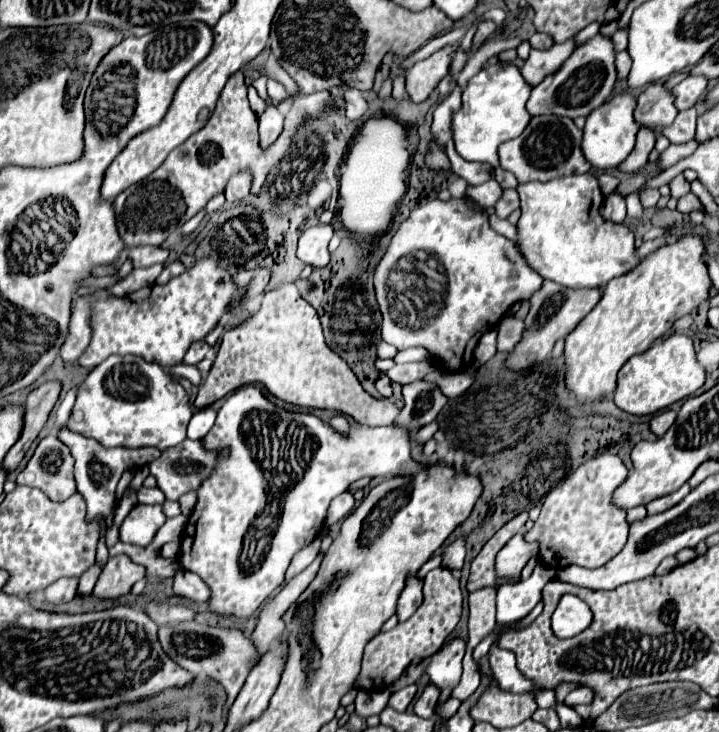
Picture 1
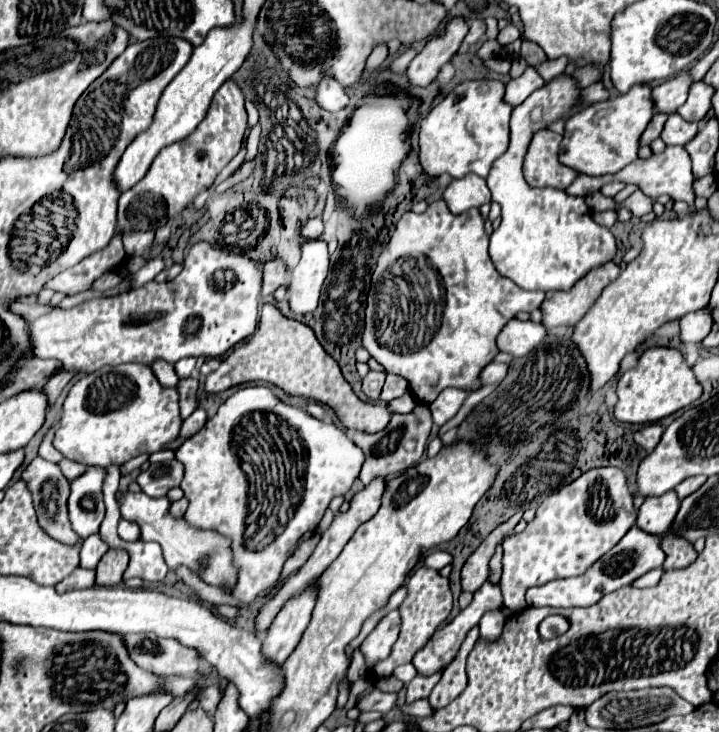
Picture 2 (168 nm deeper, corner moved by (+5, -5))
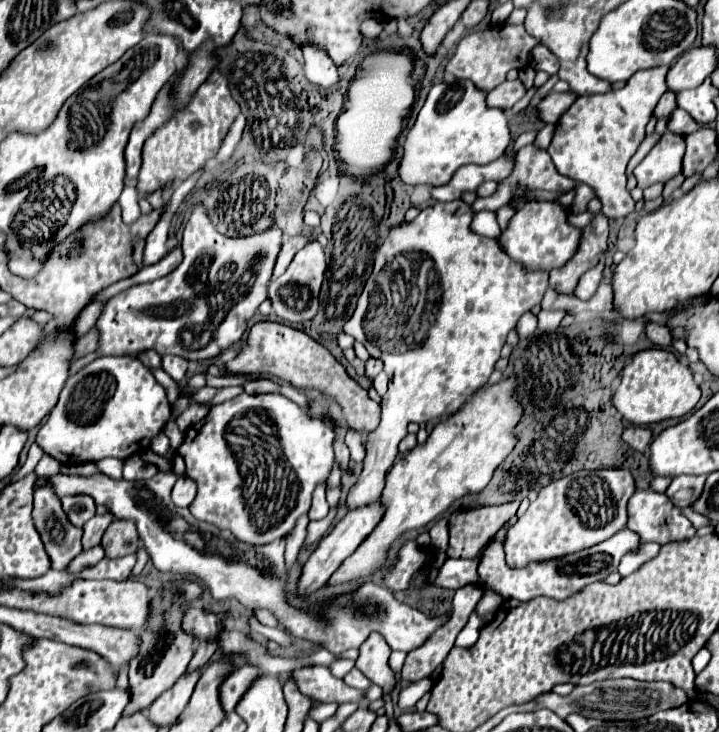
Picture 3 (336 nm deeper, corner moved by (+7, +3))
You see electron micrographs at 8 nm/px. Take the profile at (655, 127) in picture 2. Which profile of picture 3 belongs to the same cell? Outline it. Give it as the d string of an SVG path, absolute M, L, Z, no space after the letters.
M666 91L662 95L662 99L658 101L658 105L654 109L654 115L656 117L668 117L674 109L676 109L676 93L674 91Z

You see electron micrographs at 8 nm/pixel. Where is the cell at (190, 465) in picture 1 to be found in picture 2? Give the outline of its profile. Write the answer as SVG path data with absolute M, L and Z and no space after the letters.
M178 459L152 463L138 475L138 485L150 497L164 497L172 487L178 487L184 477L184 465Z

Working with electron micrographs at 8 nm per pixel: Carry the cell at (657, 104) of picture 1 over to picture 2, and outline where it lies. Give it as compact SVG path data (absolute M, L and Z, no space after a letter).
M680 73L672 79L662 81L652 89L652 101L654 101L654 111L656 113L674 113L676 107L680 107L686 101L686 93L690 87L692 79L688 73Z

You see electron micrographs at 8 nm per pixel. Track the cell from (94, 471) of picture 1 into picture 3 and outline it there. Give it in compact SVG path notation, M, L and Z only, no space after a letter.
M64 497L62 509L68 515L70 523L76 527L82 527L88 519L96 515L96 505L90 497Z

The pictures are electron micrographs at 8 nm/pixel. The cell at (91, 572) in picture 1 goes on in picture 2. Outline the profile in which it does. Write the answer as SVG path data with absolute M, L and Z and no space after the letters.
M100 535L96 537L88 537L84 539L84 545L82 545L82 561L80 561L80 567L86 567L86 569L96 569L102 555L108 551L108 545L100 539Z

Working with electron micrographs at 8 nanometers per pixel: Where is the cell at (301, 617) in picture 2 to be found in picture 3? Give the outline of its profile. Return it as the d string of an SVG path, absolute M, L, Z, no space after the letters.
M374 501L374 503L368 503L364 507L356 507L356 509L348 511L338 523L334 523L334 527L320 539L316 551L310 555L310 559L302 567L302 577L298 583L300 595L306 597L314 589L326 585L328 579L332 577L332 573L342 565L342 561L356 551L356 547L360 545L360 541L364 541L364 537L368 537L368 533L372 533L372 529L378 525L382 515L384 515L382 501Z

